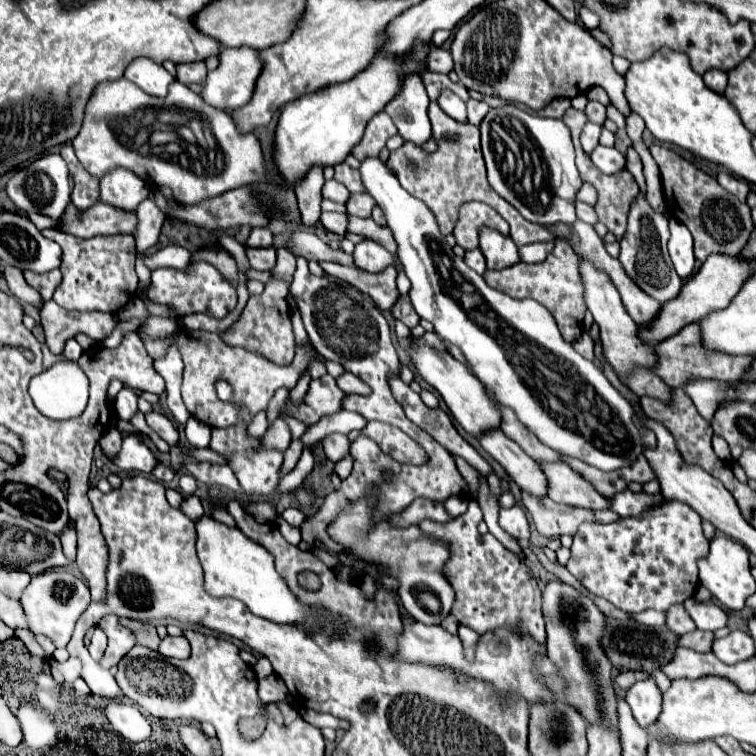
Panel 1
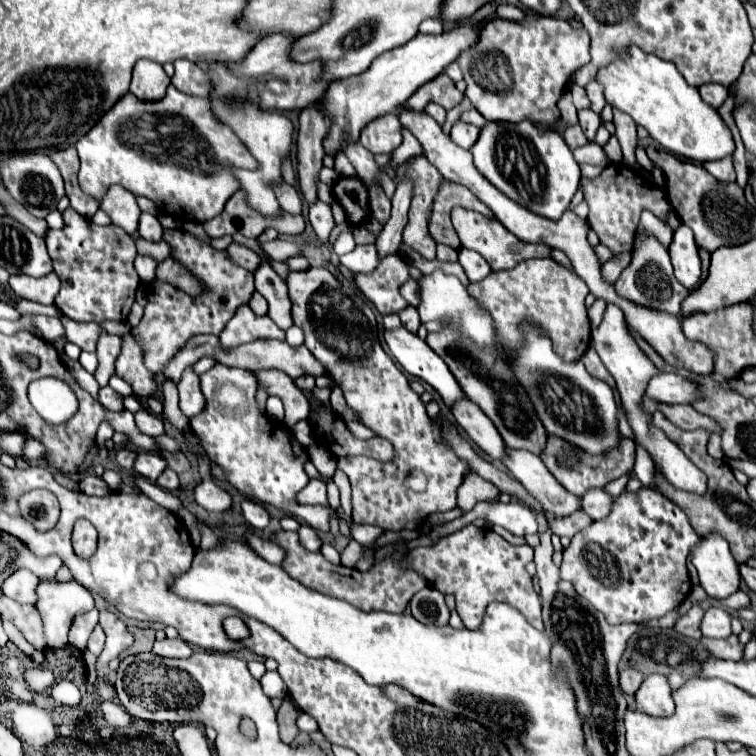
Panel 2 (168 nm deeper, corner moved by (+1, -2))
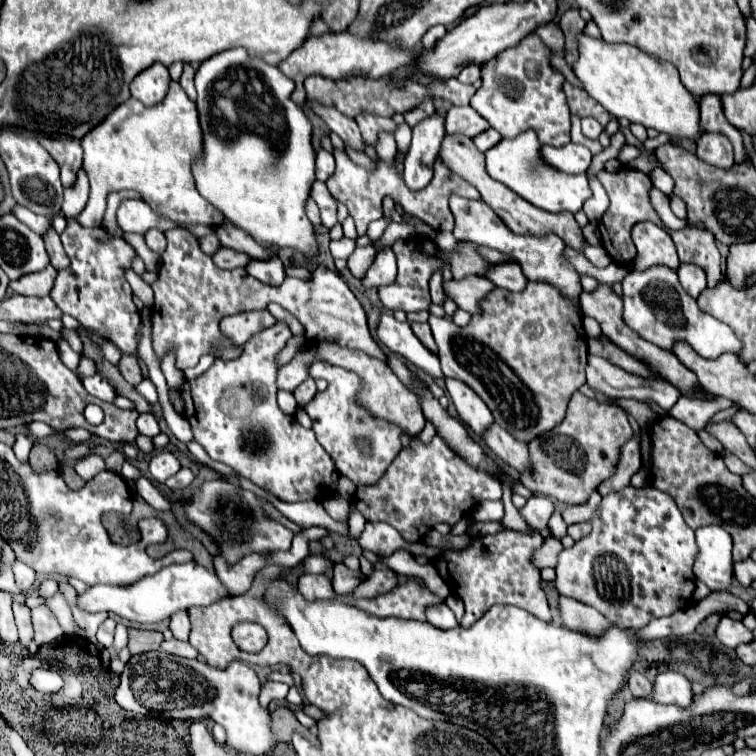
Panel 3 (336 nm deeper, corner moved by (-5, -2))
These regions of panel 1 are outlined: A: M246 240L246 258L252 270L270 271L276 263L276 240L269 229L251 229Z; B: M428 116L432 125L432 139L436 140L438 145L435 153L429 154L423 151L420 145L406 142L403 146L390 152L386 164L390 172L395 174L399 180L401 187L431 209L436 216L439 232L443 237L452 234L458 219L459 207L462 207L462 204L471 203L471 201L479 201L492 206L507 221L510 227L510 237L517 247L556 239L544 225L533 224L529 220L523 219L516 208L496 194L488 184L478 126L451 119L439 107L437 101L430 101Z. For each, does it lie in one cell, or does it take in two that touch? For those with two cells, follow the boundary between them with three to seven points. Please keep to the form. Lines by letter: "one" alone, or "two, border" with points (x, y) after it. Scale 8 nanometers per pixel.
A: two, border (274, 246), (260, 247), (246, 247)
B: one

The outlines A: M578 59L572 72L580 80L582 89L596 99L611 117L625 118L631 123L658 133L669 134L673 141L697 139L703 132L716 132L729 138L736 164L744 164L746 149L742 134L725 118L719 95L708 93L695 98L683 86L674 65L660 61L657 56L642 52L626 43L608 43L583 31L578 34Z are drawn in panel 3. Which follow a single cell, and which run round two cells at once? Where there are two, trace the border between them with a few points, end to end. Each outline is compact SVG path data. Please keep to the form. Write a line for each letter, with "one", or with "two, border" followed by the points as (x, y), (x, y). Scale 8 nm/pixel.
A: two, border (698, 98), (698, 123), (703, 131)

